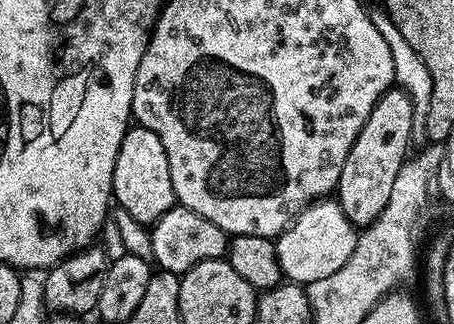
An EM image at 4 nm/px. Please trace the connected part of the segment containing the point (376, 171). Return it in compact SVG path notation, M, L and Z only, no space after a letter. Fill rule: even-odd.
M400 89L384 92L376 101L372 113L368 113L368 121L364 121L364 129L360 129L352 149L348 149L348 157L344 157L344 169L340 169L336 198L340 209L344 209L348 221L355 228L372 225L372 221L384 213L384 205L392 193L392 181L396 181L396 173L400 173L411 150L410 138L414 130L414 106L408 93Z

